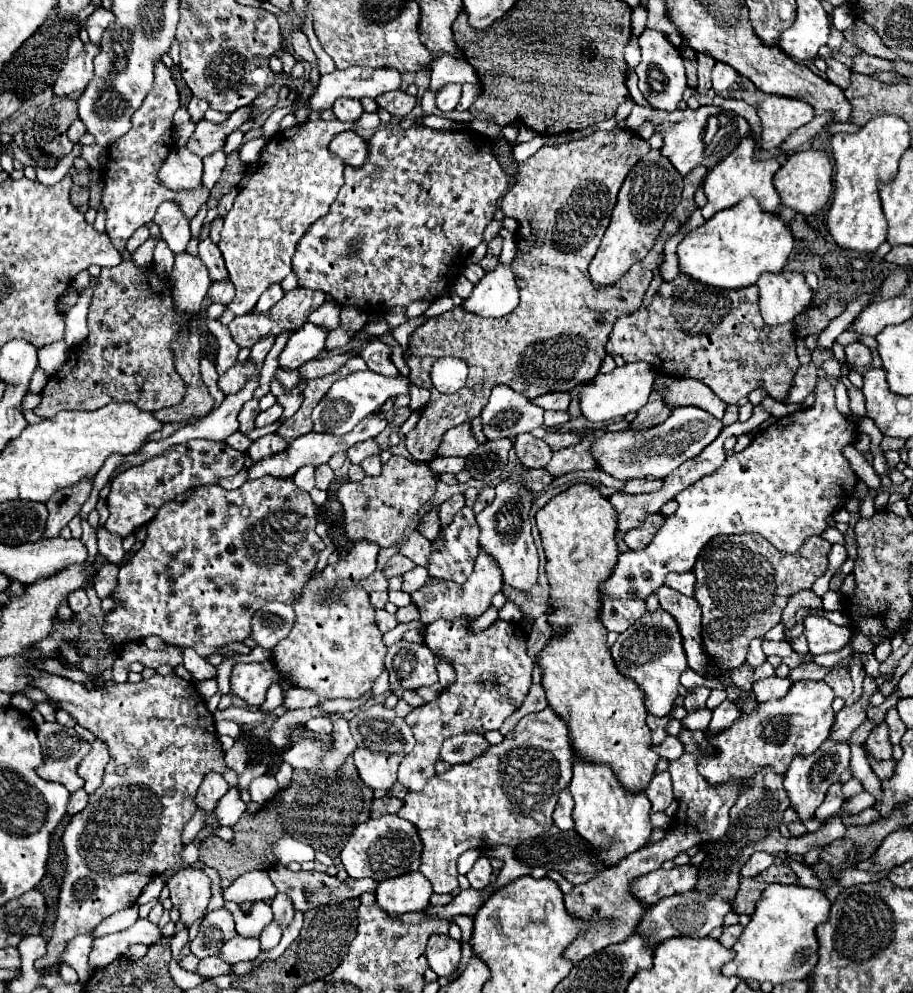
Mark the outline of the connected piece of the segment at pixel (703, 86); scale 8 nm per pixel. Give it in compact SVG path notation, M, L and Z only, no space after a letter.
M701 55L697 57L697 77L699 77L699 83L697 83L697 93L707 93L711 89L711 69L713 69L715 61L707 55Z

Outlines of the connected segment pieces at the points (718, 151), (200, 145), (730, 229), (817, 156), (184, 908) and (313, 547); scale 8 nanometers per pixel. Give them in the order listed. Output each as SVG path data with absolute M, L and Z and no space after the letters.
M707 105L699 109L685 109L685 111L673 111L673 113L661 113L655 109L649 109L649 115L645 121L653 123L655 133L663 135L663 147L661 155L671 161L671 165L685 177L691 173L695 167L703 165L707 169L713 169L721 159L725 159L737 143L747 137L749 133L749 123L735 115L735 113L719 113L717 115L717 105Z
M250 106L241 107L231 113L229 119L221 125L215 125L215 123L209 123L209 121L197 123L193 135L189 137L187 147L199 157L207 157L207 155L219 151L225 145L227 135L248 119L250 111Z
M755 197L713 215L695 231L687 233L677 247L679 271L713 287L741 289L755 285L765 273L779 273L793 249L793 235L777 213L763 211Z
M815 149L797 151L797 153L789 155L787 161L779 167L779 171L773 177L773 185L785 207L791 207L803 215L817 213L821 207L825 207L825 203L829 201L829 195L833 191L831 159L823 151L815 151Z
M193 867L181 869L177 875L167 879L167 887L171 891L173 907L179 909L185 927L205 915L207 903L211 899L211 889L209 877L203 871Z
M267 475L267 477L261 477L261 479L251 479L251 481L243 483L243 487L239 487L235 491L225 491L219 485L203 485L203 487L197 487L193 493L189 493L189 497L183 503L173 503L173 501L165 503L157 511L157 515L147 523L147 539L145 539L143 547L125 565L121 565L119 575L117 575L117 587L111 593L111 597L117 601L117 605L115 605L113 611L109 611L105 615L105 623L103 623L105 645L91 647L87 657L95 659L95 657L105 657L111 651L119 653L125 643L139 641L139 639L149 637L149 635L161 637L167 645L191 647L201 657L209 657L209 653L215 653L217 649L221 649L221 647L225 647L229 643L235 643L235 641L243 643L251 635L251 619L253 619L255 611L259 611L265 603L269 603L269 601L293 603L293 601L299 599L305 581L311 577L311 573L313 573L313 569L317 565L319 553L325 549L321 537L315 533L315 525L317 525L315 503L311 501L307 491L299 491L295 487L293 479L287 479L287 477L271 477L271 475Z

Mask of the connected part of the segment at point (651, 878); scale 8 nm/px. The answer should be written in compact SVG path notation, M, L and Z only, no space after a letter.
M681 865L671 871L657 869L633 883L633 895L645 903L647 907L655 905L663 897L671 897L677 893L685 893L695 889L697 885L697 867Z

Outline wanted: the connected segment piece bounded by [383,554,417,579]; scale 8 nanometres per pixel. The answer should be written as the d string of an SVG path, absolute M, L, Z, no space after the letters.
M395 554L389 559L389 563L383 569L383 573L388 579L391 579L392 577L403 575L403 573L415 569L415 567L417 565L411 559L407 559L407 557L403 557L400 554Z

